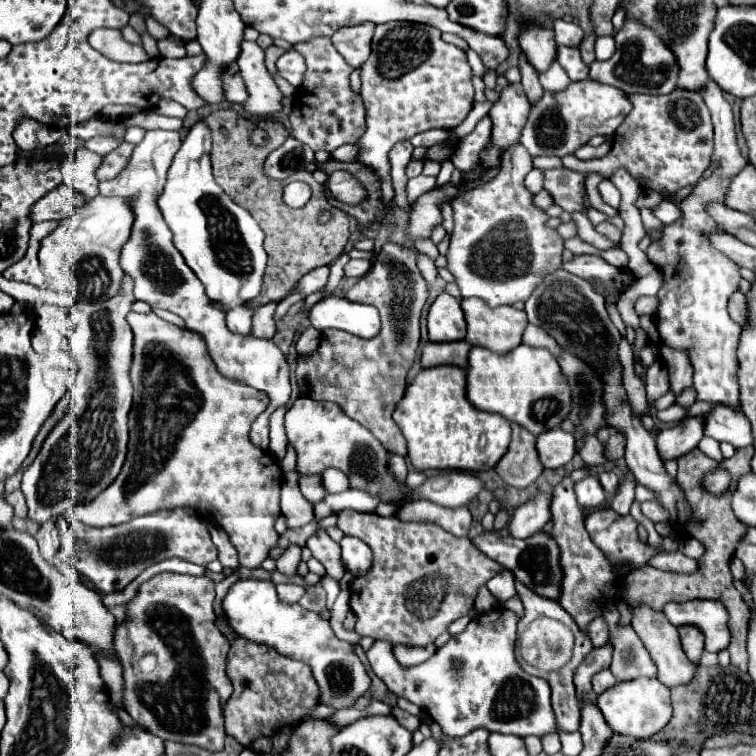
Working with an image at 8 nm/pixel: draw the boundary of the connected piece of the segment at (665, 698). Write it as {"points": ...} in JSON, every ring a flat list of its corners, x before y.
{"points":[[637,678,629,682,619,682,615,684,615,688,609,688,603,694,599,694,597,706,613,732,623,732,631,736,653,736,669,722,673,714,669,696,669,688,657,678]]}

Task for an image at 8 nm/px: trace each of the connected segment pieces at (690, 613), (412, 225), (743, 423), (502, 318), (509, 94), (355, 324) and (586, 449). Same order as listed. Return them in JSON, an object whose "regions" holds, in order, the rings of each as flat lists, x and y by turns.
{"regions":[[[691,600,691,602,669,602,663,606,667,620,673,626,695,626,705,636,705,650,707,652,721,652,729,646,729,632,727,632,727,612,723,612,721,604,713,600]],[[447,184,447,186,443,186,443,188,435,188,433,192,423,194,423,196,417,200,417,204,413,204,415,212,411,214,409,226,405,228,407,236,409,236,409,238,417,238,417,236,429,238,433,226,443,220,443,218,441,218,439,204,445,202,445,200,451,200,451,198,457,194,457,190,459,190,459,186]],[[713,406,703,416,705,436,711,436,719,442,731,442,737,448,753,444,751,440,751,426,743,412,731,412,727,406]],[[467,298,461,302,467,320,467,342,499,354,507,354,521,344,527,316,513,306,489,308,479,298]],[[509,84,501,90,499,100,489,110,489,116,493,120,493,136,491,136,491,146,485,148,485,152,481,154,487,170,499,164,499,152,503,148,519,142,519,132,527,122,527,112,529,112,527,102,529,100,523,92,523,86]],[[329,296,319,300,309,312,309,322,319,332,327,328,337,328,359,338,377,336,381,330,379,312,375,306,355,304,341,296]],[[583,434,583,444,579,448,579,456,585,464,603,464,603,444,595,434]]]}

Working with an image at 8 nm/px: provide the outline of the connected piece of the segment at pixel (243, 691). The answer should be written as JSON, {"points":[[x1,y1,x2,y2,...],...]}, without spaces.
{"points":[[235,636,231,640,227,674,235,688,231,700,223,708,227,736,257,754,283,754,295,726,307,720,309,712,319,704,319,686,311,674,311,668,299,660,281,656,267,644]]}

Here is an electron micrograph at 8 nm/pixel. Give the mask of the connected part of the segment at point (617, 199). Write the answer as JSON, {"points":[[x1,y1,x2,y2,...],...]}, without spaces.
{"points":[[603,180,597,188,599,188,599,194,601,194,601,198,603,198,605,204,609,204,613,208,619,208,619,204,621,204,621,192,615,188,615,184,611,180]]}

